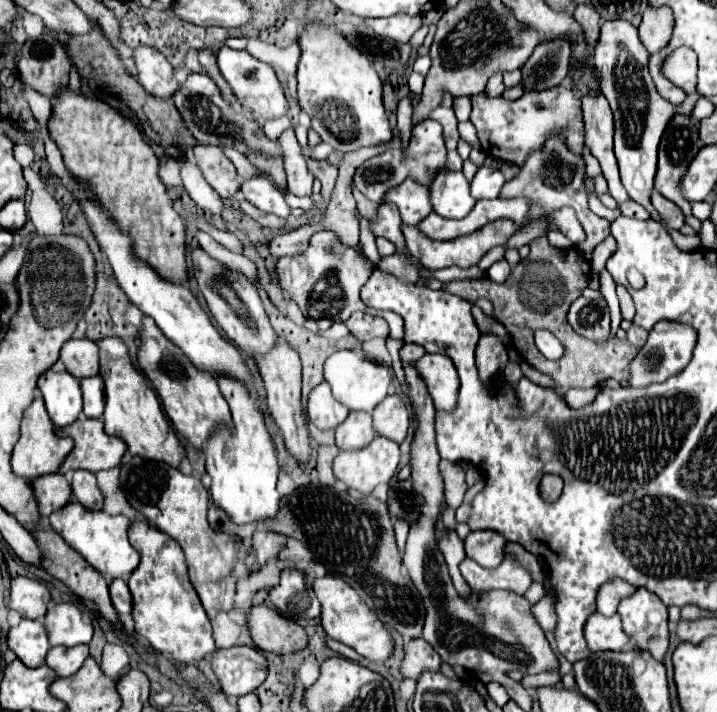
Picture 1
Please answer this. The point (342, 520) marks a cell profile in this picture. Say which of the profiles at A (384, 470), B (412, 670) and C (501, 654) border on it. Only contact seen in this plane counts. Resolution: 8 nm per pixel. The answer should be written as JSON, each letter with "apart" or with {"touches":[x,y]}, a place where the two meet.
{"A":{"touches":[357,493]},"B":{"touches":[413,638]},"C":{"touches":[417,591]}}

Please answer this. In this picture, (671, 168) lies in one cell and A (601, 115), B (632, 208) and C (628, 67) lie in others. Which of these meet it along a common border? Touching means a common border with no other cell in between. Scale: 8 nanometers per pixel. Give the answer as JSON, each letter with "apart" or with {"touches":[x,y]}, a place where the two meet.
{"A":"apart","B":"apart","C":{"touches":[659,144]}}

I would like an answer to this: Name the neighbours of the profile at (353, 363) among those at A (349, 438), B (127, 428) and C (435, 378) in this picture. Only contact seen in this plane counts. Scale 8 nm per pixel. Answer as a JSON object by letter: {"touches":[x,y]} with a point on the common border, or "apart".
{"A":{"touches":[361,410]},"B":"apart","C":"apart"}

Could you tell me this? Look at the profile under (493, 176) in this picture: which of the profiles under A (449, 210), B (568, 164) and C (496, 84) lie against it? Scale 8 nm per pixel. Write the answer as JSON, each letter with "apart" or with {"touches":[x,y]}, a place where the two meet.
{"A":{"touches":[470,193]},"B":{"touches":[502,187]},"C":"apart"}

